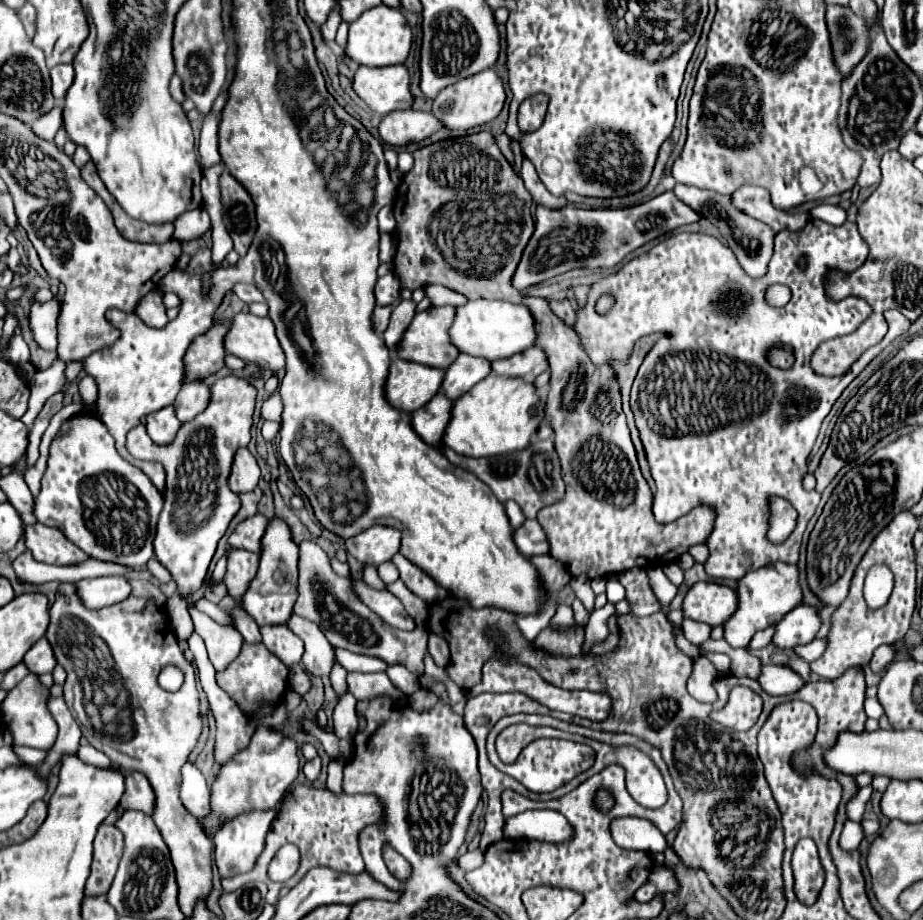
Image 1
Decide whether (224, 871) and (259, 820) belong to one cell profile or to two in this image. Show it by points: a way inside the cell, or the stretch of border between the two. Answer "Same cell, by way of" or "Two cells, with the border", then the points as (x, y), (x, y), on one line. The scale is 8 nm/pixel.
Same cell, by way of (240, 845)

